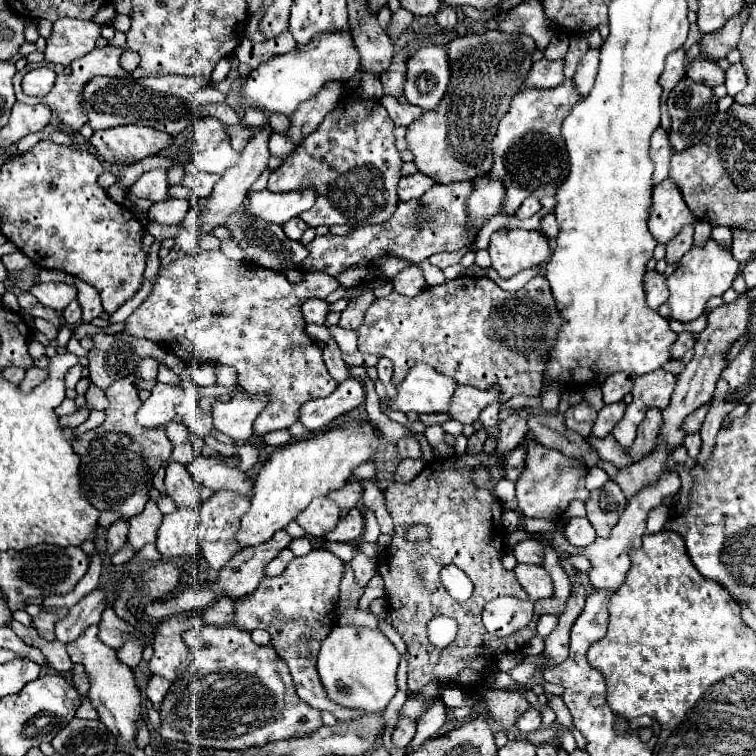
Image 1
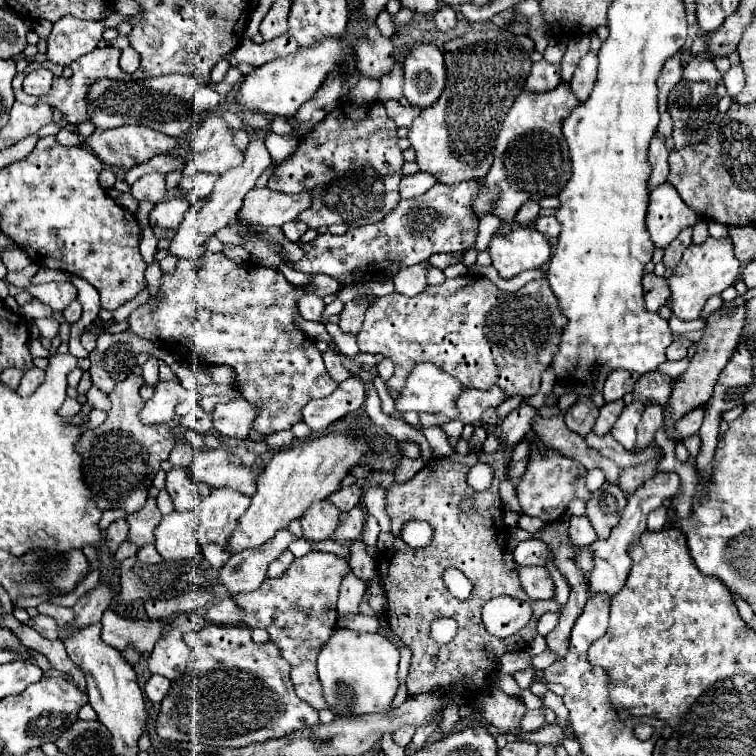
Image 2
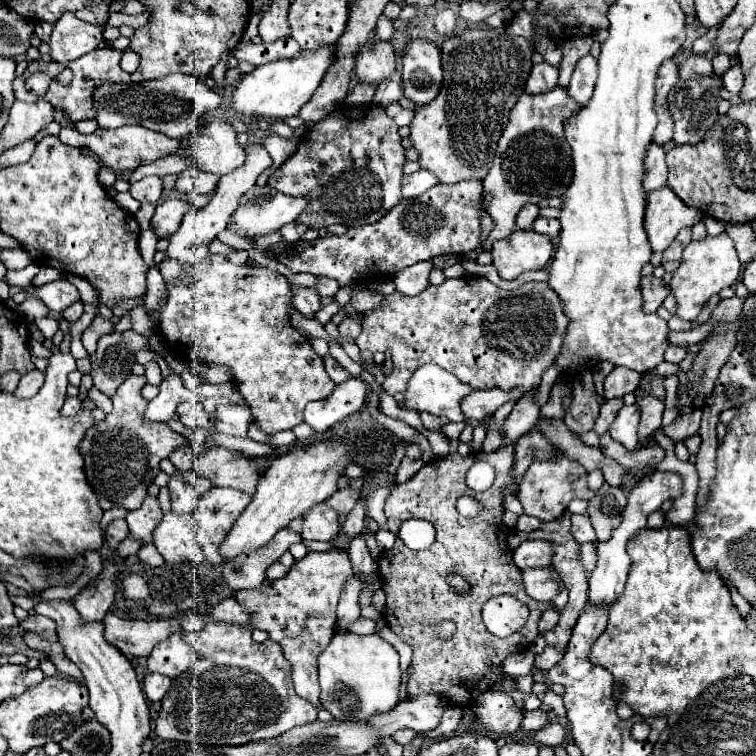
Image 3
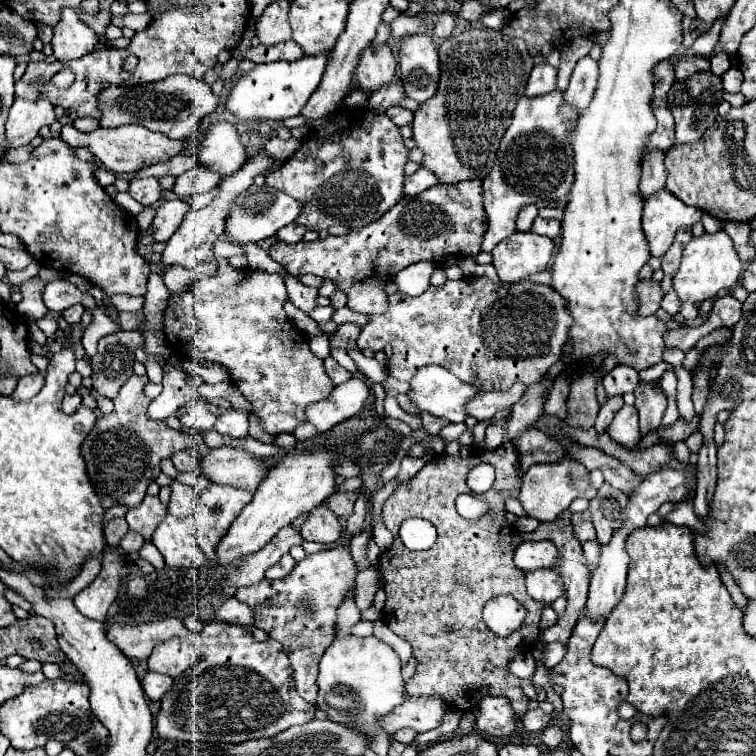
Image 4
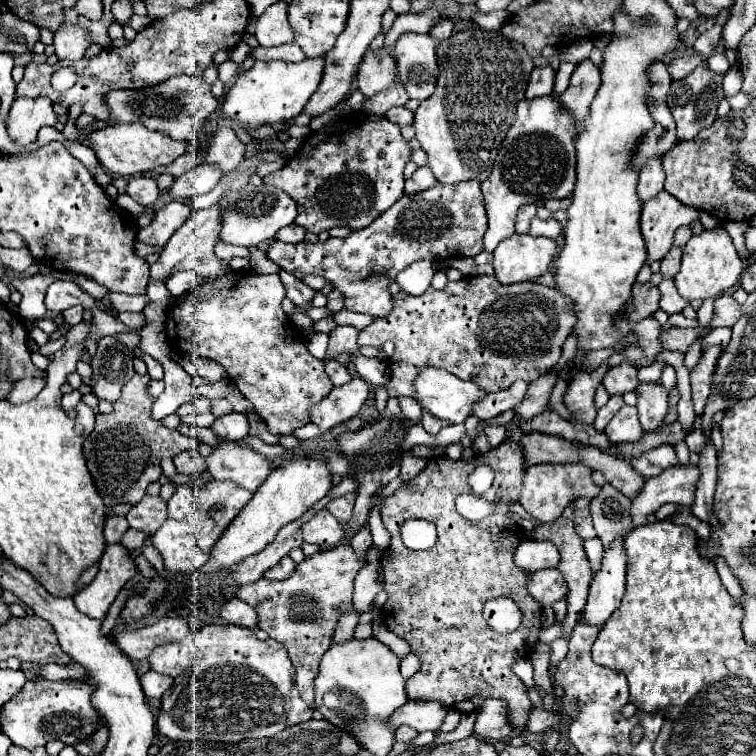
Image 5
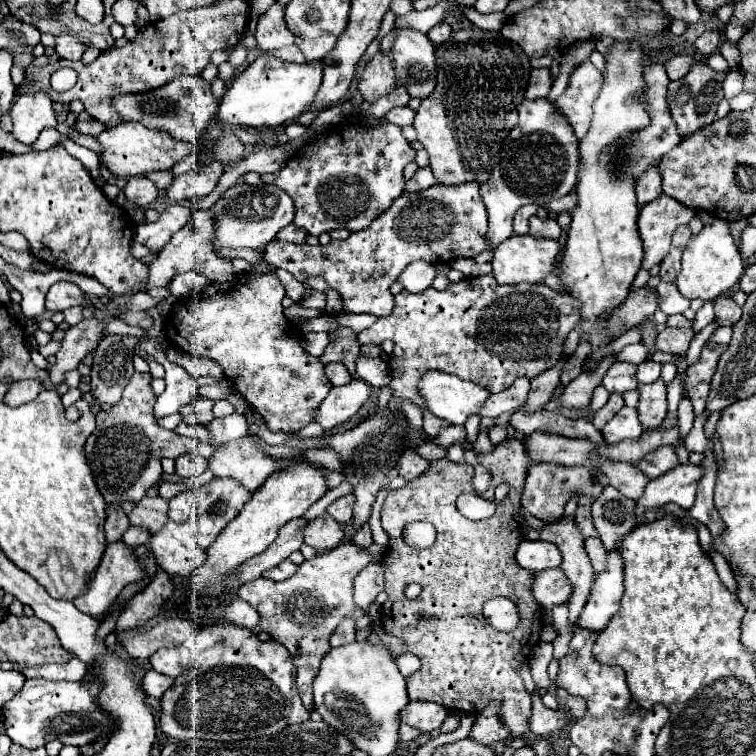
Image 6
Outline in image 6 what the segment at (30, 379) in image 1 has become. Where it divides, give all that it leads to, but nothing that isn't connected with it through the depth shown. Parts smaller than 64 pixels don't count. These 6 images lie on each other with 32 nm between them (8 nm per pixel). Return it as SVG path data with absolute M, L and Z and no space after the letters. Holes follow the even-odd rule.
M20 380L20 382L12 382L8 394L4 396L4 402L10 406L20 406L26 404L30 400L34 400L40 390L42 390L42 382L40 380Z

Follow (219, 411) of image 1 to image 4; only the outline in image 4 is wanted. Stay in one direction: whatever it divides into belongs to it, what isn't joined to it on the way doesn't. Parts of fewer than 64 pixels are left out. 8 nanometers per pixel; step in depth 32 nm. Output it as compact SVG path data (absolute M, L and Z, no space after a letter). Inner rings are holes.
M232 406L222 408L214 428L220 434L242 438L242 436L248 434L248 418L250 418L248 410L238 410L238 408L232 408Z

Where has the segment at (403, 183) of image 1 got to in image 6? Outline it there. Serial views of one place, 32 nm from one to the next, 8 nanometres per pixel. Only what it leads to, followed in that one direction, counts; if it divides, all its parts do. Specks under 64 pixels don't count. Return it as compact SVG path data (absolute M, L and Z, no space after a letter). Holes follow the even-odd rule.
M428 166L418 168L416 174L410 180L406 180L406 192L422 192L434 184L436 184L436 178L434 178L432 170Z

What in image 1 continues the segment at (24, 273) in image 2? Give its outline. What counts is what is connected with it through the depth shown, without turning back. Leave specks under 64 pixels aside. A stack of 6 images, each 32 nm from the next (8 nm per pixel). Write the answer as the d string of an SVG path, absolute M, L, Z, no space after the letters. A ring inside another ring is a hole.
M52 282L52 284L36 284L30 290L42 306L48 306L56 312L62 312L74 298L76 298L76 288L68 286L64 282Z

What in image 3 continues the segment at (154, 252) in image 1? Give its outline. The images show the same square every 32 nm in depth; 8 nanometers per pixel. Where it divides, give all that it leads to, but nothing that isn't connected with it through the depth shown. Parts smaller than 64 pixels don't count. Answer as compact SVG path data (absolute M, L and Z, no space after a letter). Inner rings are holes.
M152 266L146 274L146 282L148 282L148 290L146 290L146 306L150 306L152 310L158 308L164 300L164 278L158 270L158 266Z

